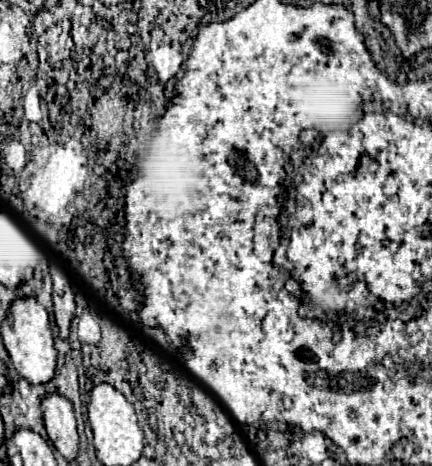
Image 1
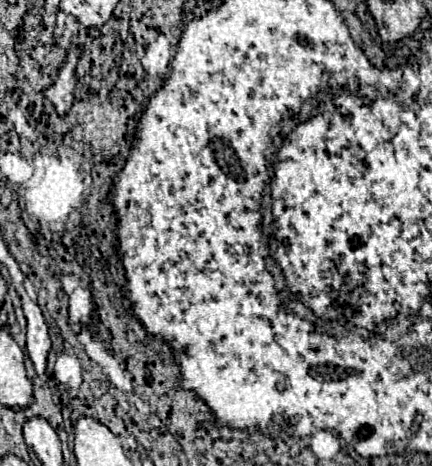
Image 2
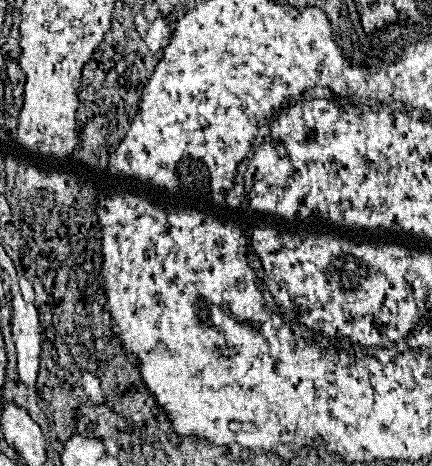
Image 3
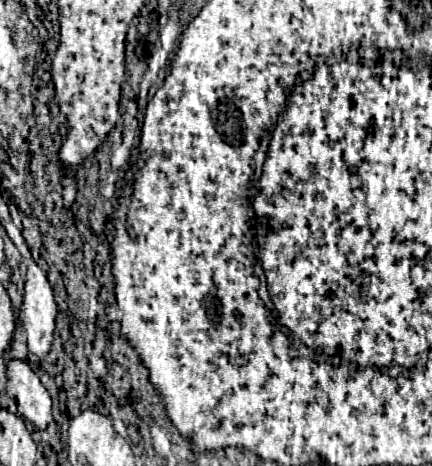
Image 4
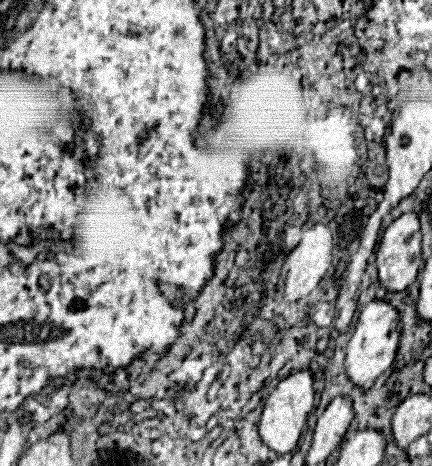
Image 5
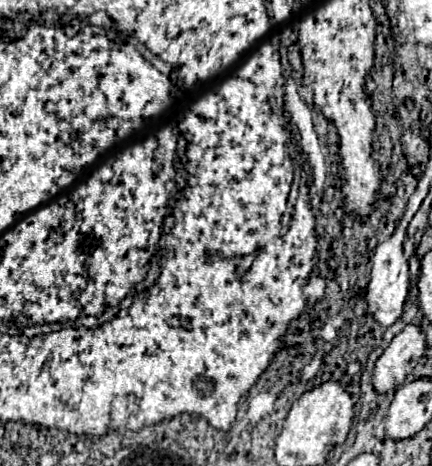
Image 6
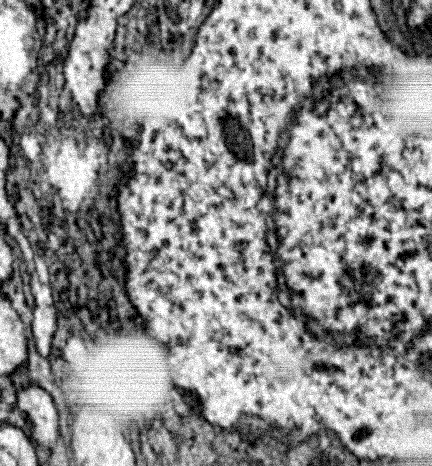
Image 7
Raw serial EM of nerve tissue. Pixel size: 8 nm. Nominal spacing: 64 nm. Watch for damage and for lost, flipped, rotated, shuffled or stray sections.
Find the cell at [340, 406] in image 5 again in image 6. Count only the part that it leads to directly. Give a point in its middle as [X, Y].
[403, 353]

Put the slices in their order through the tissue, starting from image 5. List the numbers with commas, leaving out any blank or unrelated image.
5, 1, 2, 7, 3, 4, 6

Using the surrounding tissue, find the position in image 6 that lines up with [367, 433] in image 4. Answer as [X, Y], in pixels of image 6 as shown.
[49, 384]

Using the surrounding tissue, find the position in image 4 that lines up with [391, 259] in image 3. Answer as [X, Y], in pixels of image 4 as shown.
[407, 273]

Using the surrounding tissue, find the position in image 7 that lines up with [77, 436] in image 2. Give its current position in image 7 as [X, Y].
[78, 417]

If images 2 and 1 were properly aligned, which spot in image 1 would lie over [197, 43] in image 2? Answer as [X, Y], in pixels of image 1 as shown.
[211, 41]

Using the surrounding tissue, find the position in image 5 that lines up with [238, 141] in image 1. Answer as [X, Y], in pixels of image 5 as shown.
[156, 103]

